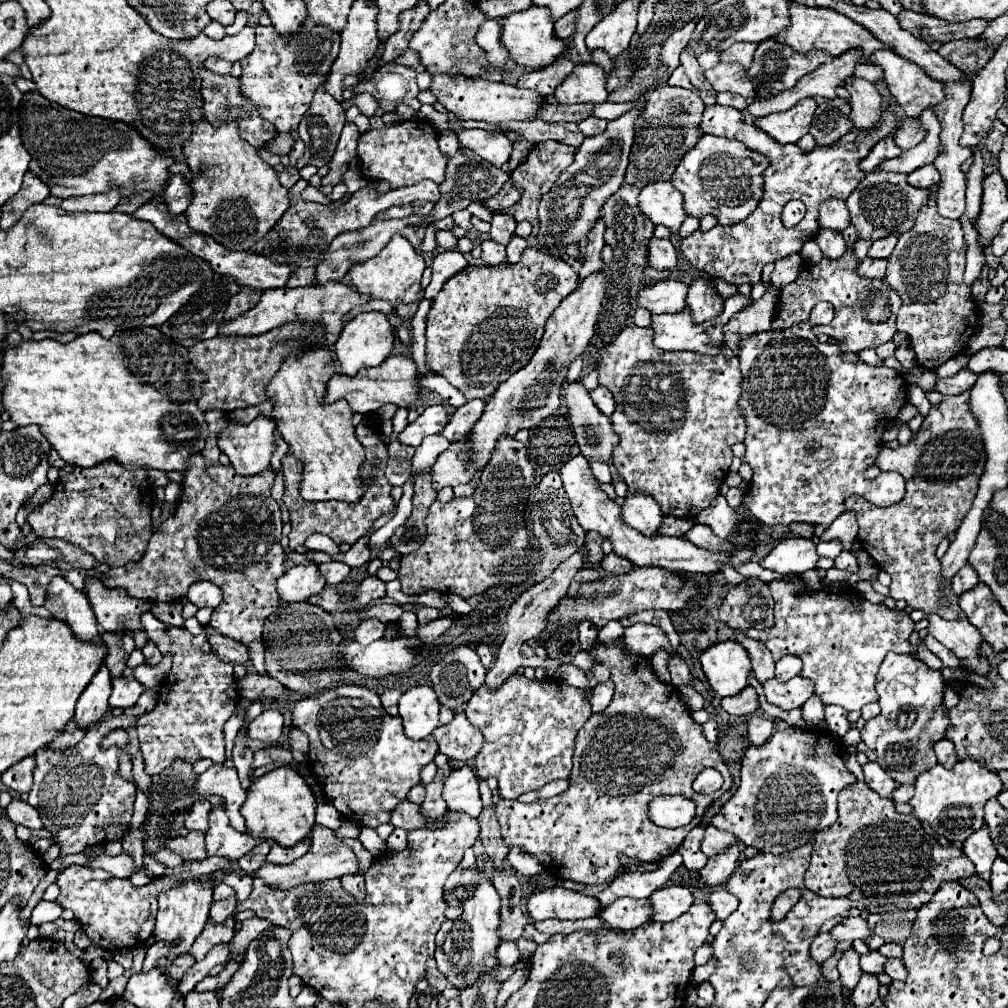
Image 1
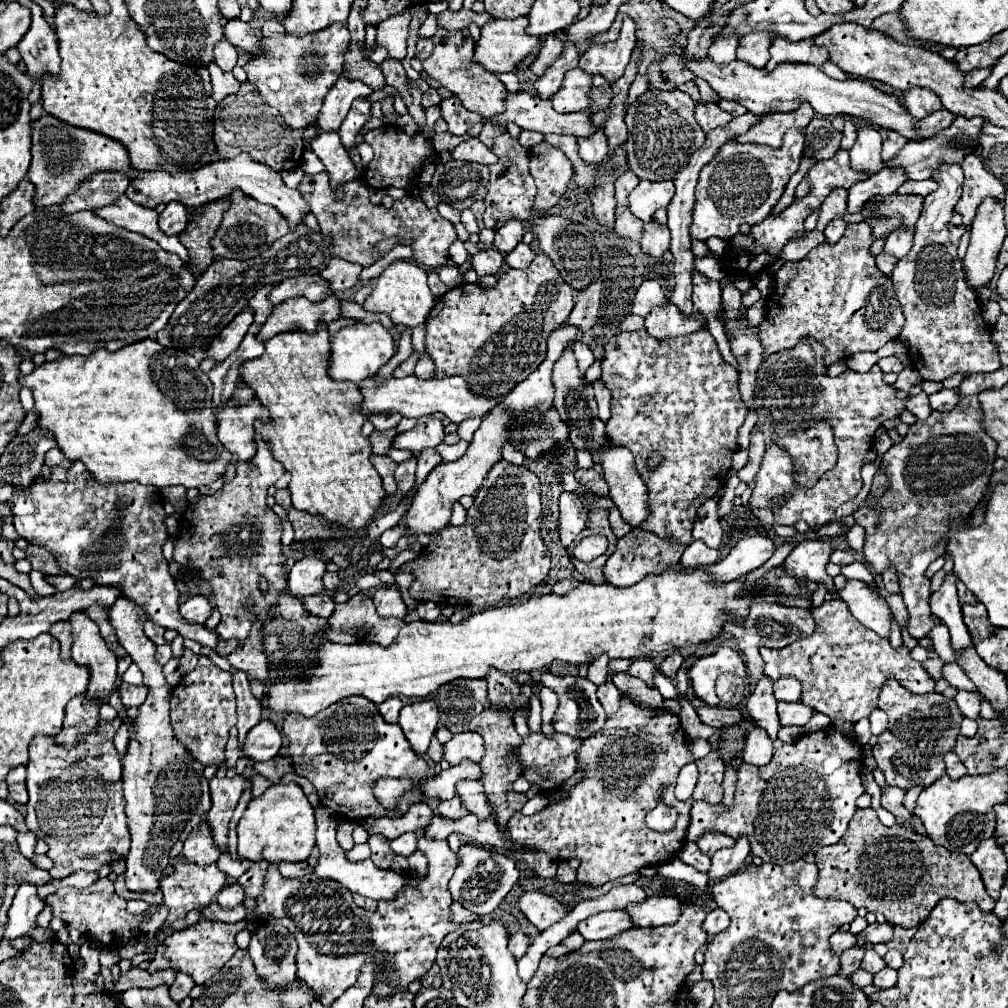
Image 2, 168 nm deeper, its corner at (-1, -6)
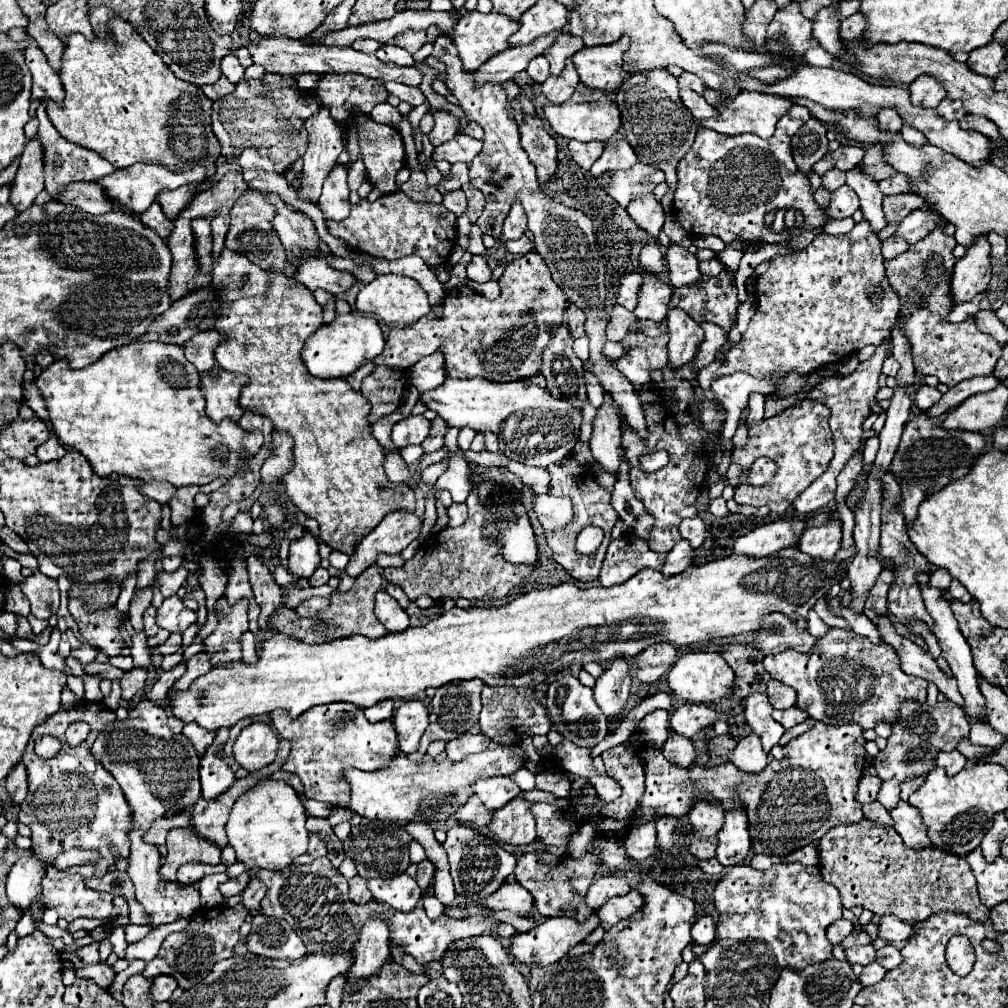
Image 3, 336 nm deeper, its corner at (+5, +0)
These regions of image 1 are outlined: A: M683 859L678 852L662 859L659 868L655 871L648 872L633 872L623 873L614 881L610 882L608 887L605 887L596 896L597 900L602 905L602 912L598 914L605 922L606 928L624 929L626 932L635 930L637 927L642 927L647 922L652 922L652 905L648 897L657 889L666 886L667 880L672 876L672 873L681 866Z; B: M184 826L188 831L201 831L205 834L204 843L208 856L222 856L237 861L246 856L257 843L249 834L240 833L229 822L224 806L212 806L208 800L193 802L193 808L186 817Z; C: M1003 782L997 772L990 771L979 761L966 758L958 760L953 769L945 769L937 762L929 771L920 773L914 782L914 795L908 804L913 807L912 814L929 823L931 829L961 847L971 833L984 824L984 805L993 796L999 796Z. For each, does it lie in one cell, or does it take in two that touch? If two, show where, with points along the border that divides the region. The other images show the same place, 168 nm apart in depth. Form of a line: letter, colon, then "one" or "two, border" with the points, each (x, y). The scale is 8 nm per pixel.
A: two, border (647, 898), (620, 897), (602, 907)
B: two, border (213, 806), (208, 814), (206, 832)
C: one

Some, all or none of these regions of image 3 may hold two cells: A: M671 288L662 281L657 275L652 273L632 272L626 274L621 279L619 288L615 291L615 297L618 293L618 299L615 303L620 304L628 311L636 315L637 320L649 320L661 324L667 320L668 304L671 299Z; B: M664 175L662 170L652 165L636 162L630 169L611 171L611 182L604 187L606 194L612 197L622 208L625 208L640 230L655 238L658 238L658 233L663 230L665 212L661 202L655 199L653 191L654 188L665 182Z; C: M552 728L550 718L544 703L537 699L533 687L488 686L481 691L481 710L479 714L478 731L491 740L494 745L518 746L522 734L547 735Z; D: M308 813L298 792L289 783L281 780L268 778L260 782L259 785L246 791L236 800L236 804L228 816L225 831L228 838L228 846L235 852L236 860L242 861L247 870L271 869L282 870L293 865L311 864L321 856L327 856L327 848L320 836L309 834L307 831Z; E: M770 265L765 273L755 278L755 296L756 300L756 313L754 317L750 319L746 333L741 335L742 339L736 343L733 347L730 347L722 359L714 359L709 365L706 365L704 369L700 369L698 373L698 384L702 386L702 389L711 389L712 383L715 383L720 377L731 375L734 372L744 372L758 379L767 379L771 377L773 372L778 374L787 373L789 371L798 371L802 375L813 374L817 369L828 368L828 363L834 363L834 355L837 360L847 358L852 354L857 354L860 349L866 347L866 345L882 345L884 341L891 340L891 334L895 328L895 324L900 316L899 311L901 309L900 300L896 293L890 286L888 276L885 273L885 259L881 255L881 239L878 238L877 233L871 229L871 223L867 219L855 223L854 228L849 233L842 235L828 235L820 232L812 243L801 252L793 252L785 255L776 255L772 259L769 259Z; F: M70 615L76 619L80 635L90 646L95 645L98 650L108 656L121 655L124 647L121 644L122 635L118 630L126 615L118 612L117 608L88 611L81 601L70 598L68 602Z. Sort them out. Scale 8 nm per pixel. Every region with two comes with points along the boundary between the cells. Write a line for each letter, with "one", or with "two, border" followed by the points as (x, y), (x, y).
A: two, border (643, 273), (641, 287), (637, 293), (637, 305), (633, 312)
B: two, border (652, 194), (637, 196), (626, 208)
C: one
D: two, border (310, 835), (307, 848), (293, 863)
E: one
F: one

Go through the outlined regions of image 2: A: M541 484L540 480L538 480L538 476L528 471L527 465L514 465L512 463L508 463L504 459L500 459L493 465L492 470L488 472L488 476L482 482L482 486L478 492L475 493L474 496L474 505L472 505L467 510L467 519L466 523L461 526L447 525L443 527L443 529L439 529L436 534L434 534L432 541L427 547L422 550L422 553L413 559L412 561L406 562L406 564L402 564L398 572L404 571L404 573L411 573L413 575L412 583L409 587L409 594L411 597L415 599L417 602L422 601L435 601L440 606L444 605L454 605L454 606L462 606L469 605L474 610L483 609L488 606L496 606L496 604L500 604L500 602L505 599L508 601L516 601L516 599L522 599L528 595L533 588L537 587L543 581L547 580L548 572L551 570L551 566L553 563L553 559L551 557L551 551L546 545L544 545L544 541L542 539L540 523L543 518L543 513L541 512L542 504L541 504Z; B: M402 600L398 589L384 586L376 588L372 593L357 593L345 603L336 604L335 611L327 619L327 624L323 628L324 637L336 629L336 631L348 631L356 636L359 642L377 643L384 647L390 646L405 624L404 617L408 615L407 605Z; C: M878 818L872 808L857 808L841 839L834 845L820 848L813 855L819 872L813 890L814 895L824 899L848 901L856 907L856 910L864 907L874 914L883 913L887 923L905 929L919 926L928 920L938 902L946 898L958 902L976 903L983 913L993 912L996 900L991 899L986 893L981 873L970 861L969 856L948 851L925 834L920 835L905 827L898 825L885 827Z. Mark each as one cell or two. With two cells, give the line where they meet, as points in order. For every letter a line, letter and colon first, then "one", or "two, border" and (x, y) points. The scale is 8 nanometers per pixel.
A: one
B: two, border (372, 593), (372, 602), (375, 610), (383, 618), (395, 617), (402, 621)
C: one

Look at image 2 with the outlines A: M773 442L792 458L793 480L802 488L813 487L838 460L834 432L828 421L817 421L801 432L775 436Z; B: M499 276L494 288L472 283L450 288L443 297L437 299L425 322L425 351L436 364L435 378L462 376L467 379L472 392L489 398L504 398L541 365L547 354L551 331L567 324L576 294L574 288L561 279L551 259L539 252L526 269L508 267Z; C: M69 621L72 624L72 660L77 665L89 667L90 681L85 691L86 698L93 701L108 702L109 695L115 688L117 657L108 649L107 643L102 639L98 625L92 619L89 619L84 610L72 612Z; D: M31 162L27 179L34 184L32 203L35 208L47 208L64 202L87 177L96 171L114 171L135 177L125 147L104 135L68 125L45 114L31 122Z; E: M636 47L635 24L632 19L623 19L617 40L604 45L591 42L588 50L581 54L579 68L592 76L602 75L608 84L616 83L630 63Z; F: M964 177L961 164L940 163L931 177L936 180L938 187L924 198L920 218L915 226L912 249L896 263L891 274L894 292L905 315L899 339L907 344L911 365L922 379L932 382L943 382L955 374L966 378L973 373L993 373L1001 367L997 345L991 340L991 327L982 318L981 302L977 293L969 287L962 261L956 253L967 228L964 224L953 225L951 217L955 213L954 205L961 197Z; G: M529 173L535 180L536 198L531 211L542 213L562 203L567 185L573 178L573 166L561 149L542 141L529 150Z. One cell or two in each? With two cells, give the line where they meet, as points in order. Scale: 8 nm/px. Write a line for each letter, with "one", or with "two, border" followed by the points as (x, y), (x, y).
A: one
B: one
C: one
D: one
E: one
F: one
G: one

